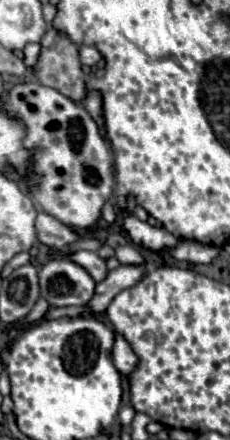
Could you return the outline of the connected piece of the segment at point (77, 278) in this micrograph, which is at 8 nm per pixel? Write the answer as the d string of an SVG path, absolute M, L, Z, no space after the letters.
M68 258L50 260L40 270L40 296L44 296L50 302L50 306L82 306L82 304L88 304L94 296L94 288L96 288L94 278L82 266L78 266L76 262L72 262Z

